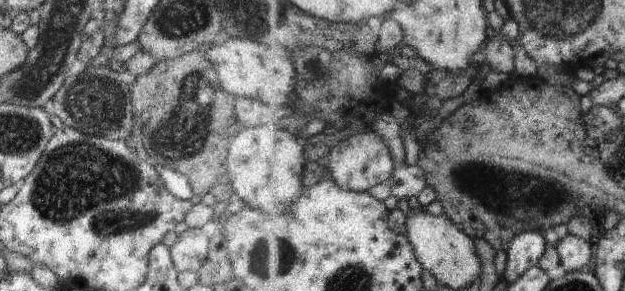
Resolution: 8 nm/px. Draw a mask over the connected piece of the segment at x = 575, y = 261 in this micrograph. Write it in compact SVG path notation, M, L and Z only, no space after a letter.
M570 234L563 239L558 249L561 253L563 267L569 272L581 272L586 269L594 259L593 243L587 239Z

